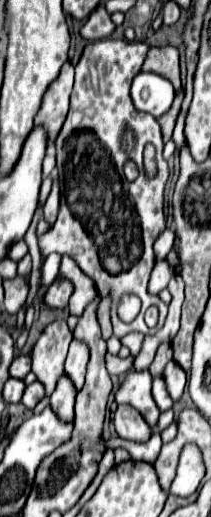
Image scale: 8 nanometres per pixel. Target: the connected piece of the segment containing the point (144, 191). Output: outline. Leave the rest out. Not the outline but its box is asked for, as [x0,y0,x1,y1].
[38,39,168,337]

